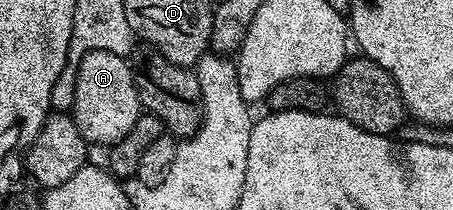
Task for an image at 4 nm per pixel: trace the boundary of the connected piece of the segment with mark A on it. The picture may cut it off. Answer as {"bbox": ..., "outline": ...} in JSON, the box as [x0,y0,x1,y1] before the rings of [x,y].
{"bbox":[74,51,142,147],"outline":[[[90,51],[78,64],[74,121],[87,144],[109,147],[124,139],[142,114],[133,68],[118,53]]]}

